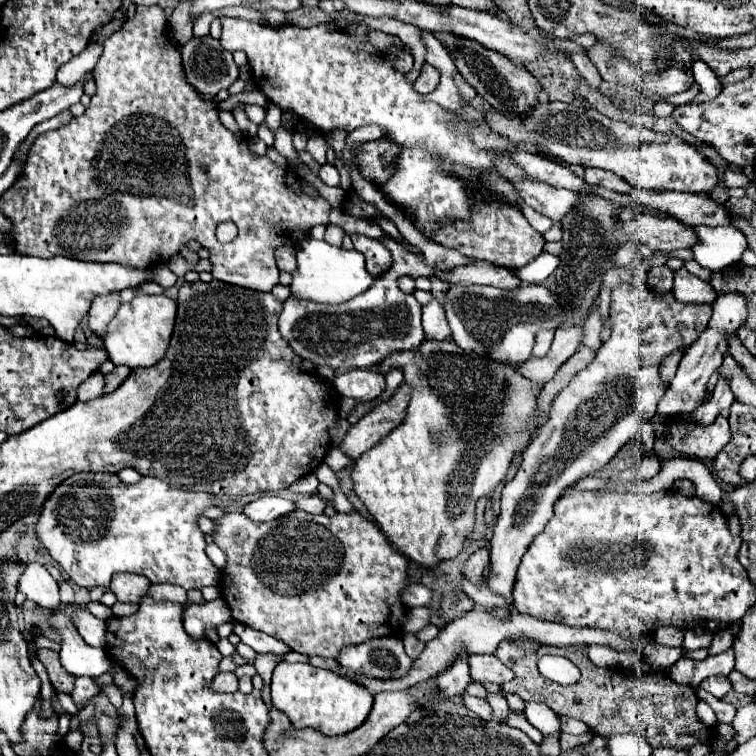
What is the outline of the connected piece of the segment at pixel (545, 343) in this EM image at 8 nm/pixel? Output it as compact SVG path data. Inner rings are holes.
M539 331L535 337L535 347L533 347L533 357L545 357L549 347L553 343L553 331Z

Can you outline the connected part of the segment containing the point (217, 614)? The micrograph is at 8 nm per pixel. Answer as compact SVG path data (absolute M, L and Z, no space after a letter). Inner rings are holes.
M217 599L211 603L185 603L183 609L183 627L189 637L201 639L205 637L207 627L219 627L221 623L231 621L231 611L225 601Z

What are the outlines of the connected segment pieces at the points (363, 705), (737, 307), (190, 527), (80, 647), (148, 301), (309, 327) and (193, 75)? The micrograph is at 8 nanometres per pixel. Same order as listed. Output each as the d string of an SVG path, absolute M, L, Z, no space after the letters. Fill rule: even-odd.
M279 663L273 671L271 681L271 701L273 707L283 711L295 729L311 727L327 737L345 735L357 729L369 715L373 707L371 693L353 683L347 677L341 677L327 669L317 669L305 663Z
M741 293L717 295L717 299L713 301L713 317L711 317L707 329L699 335L699 339L681 357L677 375L671 381L667 395L661 399L657 413L667 413L667 415L691 413L699 407L709 377L719 369L719 363L723 363L723 355L729 353L729 337L735 335L737 329L745 325L745 321L747 321L747 299Z
M77 473L49 495L35 533L69 579L85 589L109 585L111 577L123 571L145 575L151 583L173 583L189 591L219 583L219 569L205 555L205 535L197 527L197 517L211 505L213 495L175 489L157 477L143 477L137 485L125 485L115 473Z
M53 611L47 619L49 627L61 635L61 665L75 675L97 677L111 669L103 649L89 647L83 637L77 633L75 625L63 611Z
M147 283L147 285L141 285L137 291L145 291L145 293L137 293L131 303L123 303L119 307L117 315L109 323L107 335L103 337L109 359L115 365L127 365L131 369L151 367L159 359L163 359L171 341L175 315L177 315L177 303L167 295L159 295L165 291L161 285ZM147 293L157 293L157 295L147 295Z
M381 237L379 241L391 251L393 265L389 271L379 275L379 283L373 283L367 291L363 291L363 295L355 295L355 299L337 305L319 305L307 299L295 299L295 295L291 295L285 301L285 307L279 315L279 331L295 349L297 355L315 365L329 365L335 371L349 371L349 367L351 369L373 367L375 363L381 363L387 355L395 351L417 349L419 343L425 339L421 327L421 305L413 295L405 295L399 289L397 279L403 275L431 277L435 271L453 269L469 261L475 261L461 255L459 251L441 247L428 239L422 244L424 249L421 250L425 251L422 258L413 255L403 245L389 237ZM311 331L323 333L319 333L319 337L311 337L313 335Z
M211 35L189 39L181 47L181 57L187 81L199 93L217 95L221 89L229 89L239 77L239 67L235 65L233 55Z

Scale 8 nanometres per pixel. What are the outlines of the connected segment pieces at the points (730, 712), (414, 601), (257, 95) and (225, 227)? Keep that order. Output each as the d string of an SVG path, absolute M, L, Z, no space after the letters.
M699 691L699 699L705 699L711 705L711 709L717 713L717 721L727 721L727 723L733 721L733 717L735 717L735 705L725 703L721 699L715 699L707 691Z
M411 583L409 587L403 589L403 605L413 609L413 607L423 607L423 605L429 605L431 601L431 591L427 587L423 587L421 583Z
M253 89L253 91L241 93L241 95L239 95L239 103L251 103L251 105L261 105L261 107L265 107L265 105L269 103L269 99L263 95L263 91Z
M225 222L219 224L216 232L216 237L221 240L221 242L230 242L237 236L238 230L235 224Z

